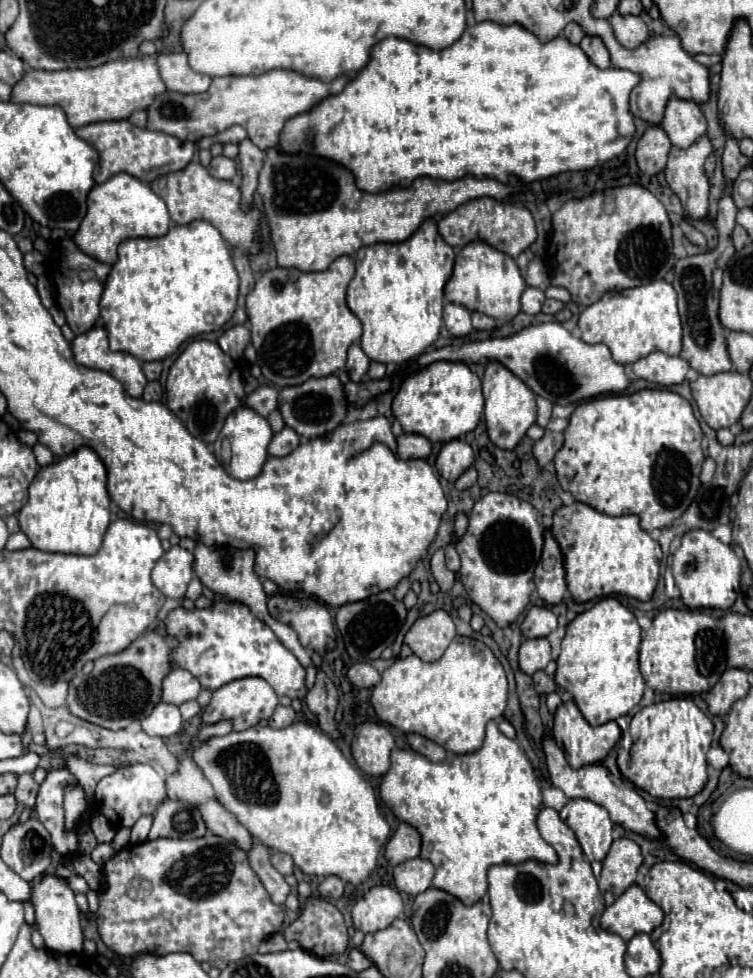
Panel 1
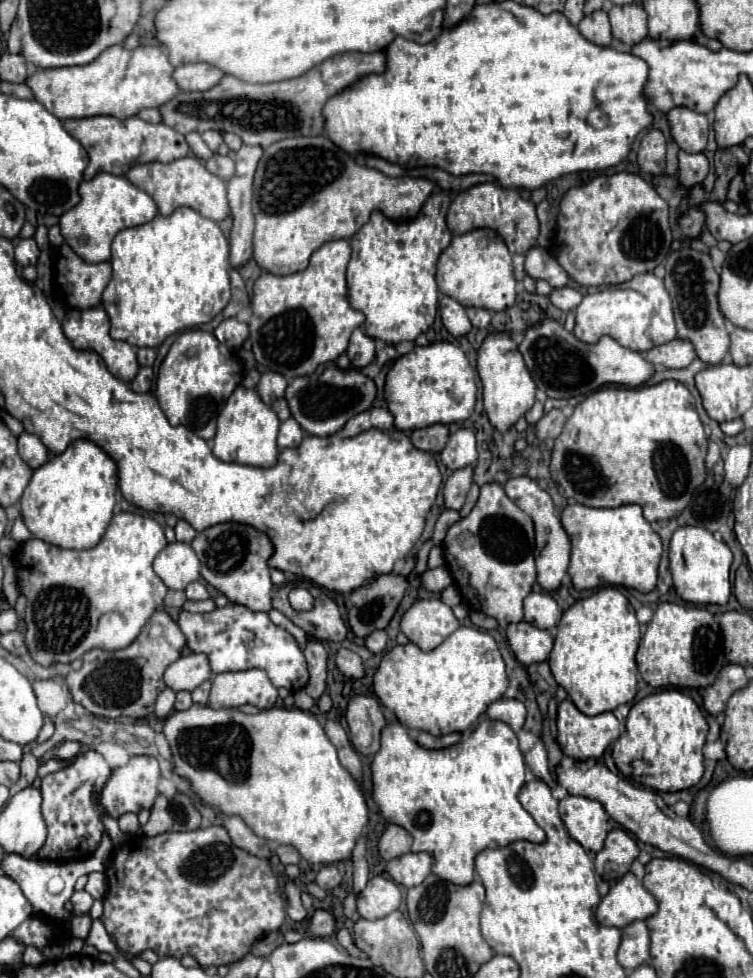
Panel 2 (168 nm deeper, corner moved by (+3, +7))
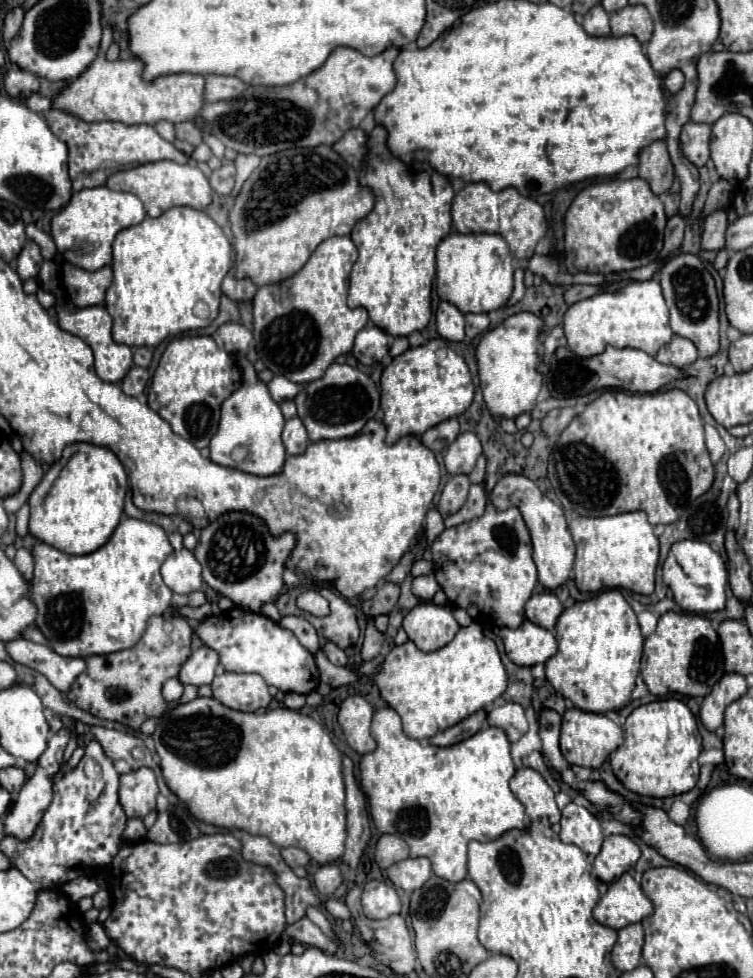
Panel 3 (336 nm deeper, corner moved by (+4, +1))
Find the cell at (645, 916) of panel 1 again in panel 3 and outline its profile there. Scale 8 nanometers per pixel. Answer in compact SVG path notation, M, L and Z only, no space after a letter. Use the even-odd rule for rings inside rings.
M623 873L599 899L593 917L611 929L623 929L649 917L651 911L653 903L643 895L641 885L629 873Z

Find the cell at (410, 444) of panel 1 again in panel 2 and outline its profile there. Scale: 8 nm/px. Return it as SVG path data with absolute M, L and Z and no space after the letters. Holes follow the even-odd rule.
M432 425L428 429L416 429L416 431L412 431L410 441L416 449L428 451L428 453L438 453L444 447L444 443L448 441L448 427Z

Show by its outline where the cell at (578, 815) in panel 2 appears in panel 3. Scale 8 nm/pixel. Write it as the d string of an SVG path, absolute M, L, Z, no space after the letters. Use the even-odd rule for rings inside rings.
M569 803L561 815L561 833L563 843L573 843L587 855L597 855L603 845L601 821L587 809L575 803Z

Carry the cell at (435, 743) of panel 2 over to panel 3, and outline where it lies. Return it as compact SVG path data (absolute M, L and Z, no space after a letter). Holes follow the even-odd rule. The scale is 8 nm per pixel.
M485 709L475 711L467 719L459 721L457 725L439 731L435 737L431 737L431 743L437 745L437 747L449 747L449 745L455 745L455 743L459 743L463 739L469 739L471 735L475 735L485 725L485 719L487 719Z

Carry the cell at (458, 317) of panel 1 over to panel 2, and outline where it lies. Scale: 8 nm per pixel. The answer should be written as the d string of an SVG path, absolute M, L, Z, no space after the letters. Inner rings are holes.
M442 297L440 299L440 313L442 313L444 327L454 337L466 335L472 329L470 321L468 321L468 315L466 315L466 309L458 301L454 301L452 297Z

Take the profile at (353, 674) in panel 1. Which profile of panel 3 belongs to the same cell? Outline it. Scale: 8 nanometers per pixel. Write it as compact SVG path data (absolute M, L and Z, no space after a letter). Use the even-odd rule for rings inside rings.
M327 641L325 645L323 645L323 649L321 649L325 655L327 655L327 659L331 661L331 663L335 663L335 665L347 665L347 655L345 655L345 651L341 649L341 647L337 647L335 643L331 643L331 641Z

